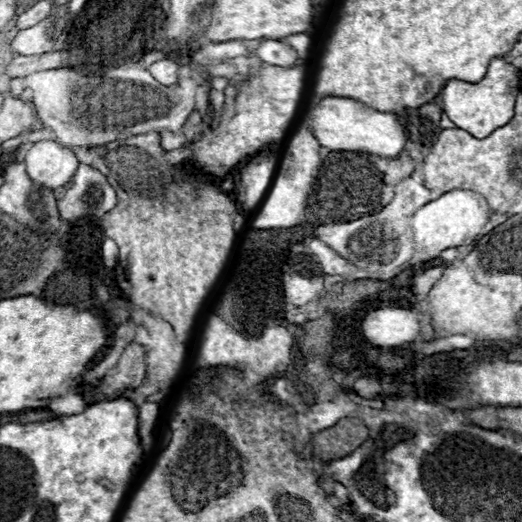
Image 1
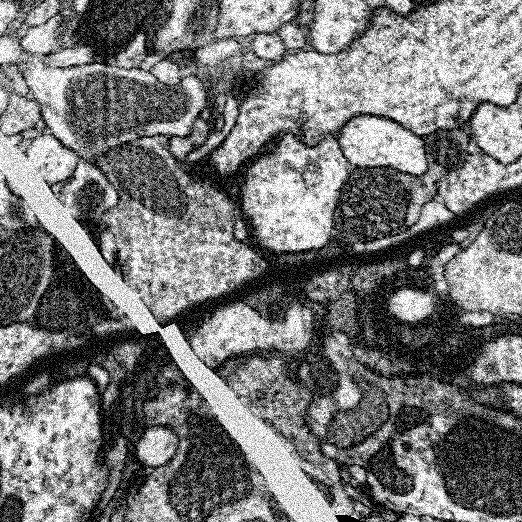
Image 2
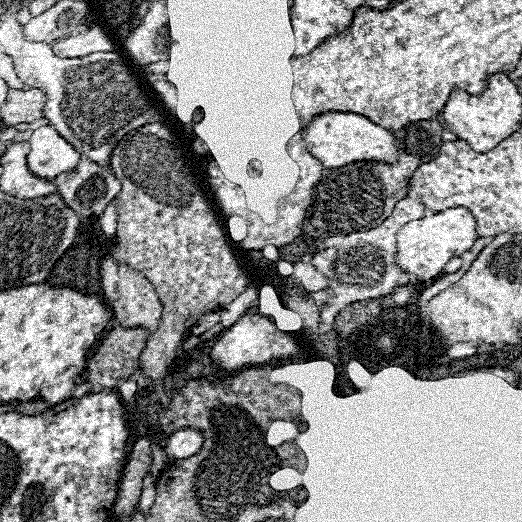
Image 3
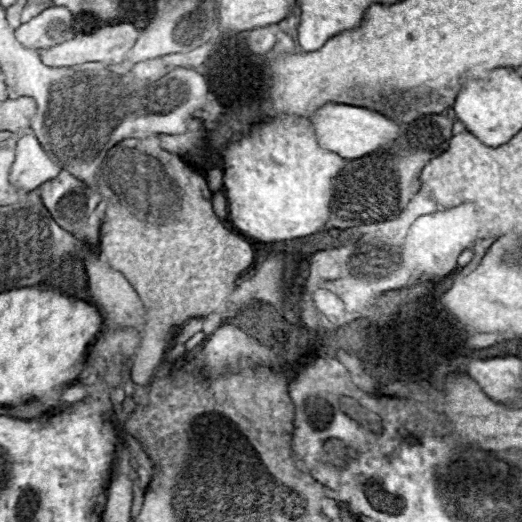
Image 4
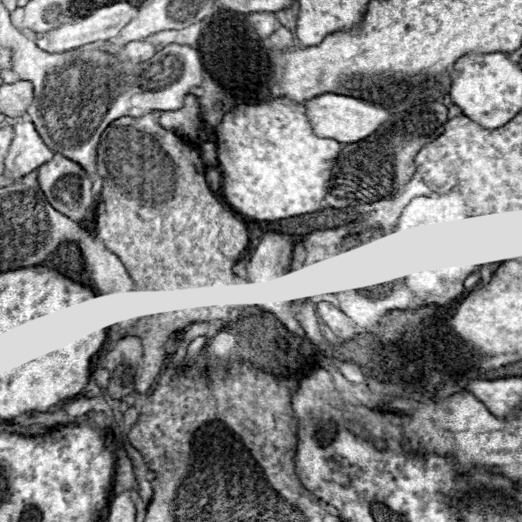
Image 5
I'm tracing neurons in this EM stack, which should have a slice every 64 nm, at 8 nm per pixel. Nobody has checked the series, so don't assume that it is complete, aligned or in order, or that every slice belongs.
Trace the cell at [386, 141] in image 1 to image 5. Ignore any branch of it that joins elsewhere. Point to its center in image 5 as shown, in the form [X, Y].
[344, 119]

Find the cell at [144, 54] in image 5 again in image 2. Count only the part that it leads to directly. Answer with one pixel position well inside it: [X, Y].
[169, 74]

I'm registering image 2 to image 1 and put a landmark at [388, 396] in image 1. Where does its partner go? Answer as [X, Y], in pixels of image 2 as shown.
[407, 375]

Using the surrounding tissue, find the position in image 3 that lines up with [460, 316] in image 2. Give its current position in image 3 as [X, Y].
[437, 352]

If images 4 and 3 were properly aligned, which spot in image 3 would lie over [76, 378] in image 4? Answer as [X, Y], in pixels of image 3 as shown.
[84, 374]

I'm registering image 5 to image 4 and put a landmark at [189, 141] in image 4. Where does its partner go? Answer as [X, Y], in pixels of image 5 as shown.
[183, 116]

